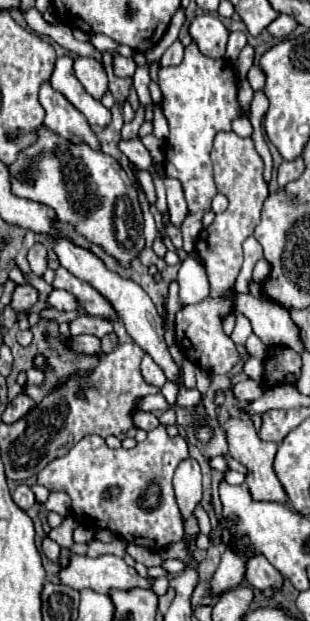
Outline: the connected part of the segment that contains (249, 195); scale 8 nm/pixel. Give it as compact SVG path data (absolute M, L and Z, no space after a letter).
M220 131L214 137L212 165L218 193L226 195L230 205L224 213L218 213L212 225L204 227L196 239L196 253L200 255L202 267L208 275L210 295L196 305L180 307L174 319L178 349L210 377L230 373L232 367L240 361L240 353L234 341L222 331L222 321L234 311L234 283L244 261L242 243L258 225L262 205L268 197L268 187L262 179L264 163L262 157L256 153L254 141L250 137L238 137L234 131Z

